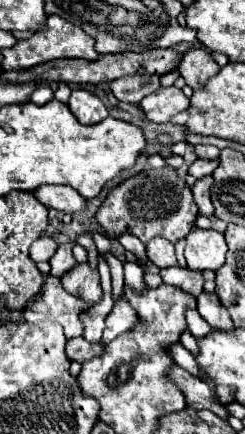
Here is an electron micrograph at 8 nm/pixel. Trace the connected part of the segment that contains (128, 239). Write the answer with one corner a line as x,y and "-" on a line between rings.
123,232
121,238
117,238
117,240
119,240
119,244
121,244
125,250
133,250
137,258
147,258
147,254
145,254
145,244
143,244
139,238
135,238
131,232
129,232
129,234

